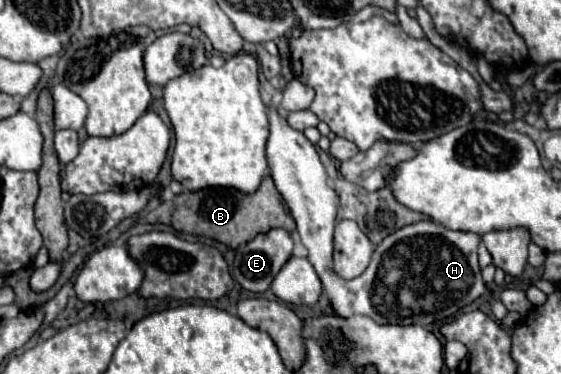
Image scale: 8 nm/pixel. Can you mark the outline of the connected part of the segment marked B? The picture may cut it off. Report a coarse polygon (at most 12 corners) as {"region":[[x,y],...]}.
{"region":[[265,177],[253,195],[185,191],[167,225],[237,247],[271,227],[295,231]]}

